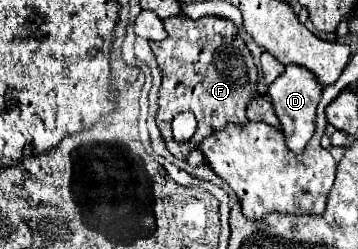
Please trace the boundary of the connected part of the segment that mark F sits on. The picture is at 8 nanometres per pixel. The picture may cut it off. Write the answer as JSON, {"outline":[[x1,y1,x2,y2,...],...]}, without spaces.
{"outline":[[170,16,164,20,164,30,168,34,166,40,150,42,162,72,156,124,168,152,174,158,184,160,192,150,192,144,172,142,172,132,168,132,172,116,176,116,176,112,194,112,198,120,196,140,204,140,204,136,224,128,228,122,246,124,246,106,258,96,258,70,240,30,228,18,204,16,200,20,184,20,184,16]]}

